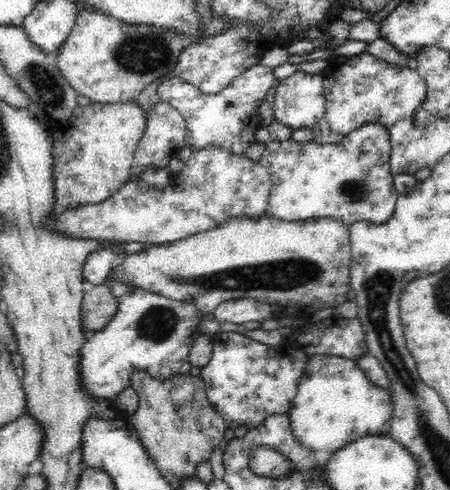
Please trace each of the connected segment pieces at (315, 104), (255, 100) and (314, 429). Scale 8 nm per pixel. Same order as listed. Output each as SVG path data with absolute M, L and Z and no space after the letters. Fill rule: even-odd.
M298 70L276 84L274 119L286 126L313 128L326 112L324 75Z
M252 64L240 73L218 94L203 93L194 85L178 78L163 78L157 90L158 96L170 106L178 109L185 118L185 146L199 151L215 146L224 150L243 154L256 142L255 130L262 124L258 108L274 84L274 73L262 64Z
M310 355L304 376L288 412L292 433L300 445L313 451L336 452L361 436L389 433L390 393L378 387L354 360L341 356Z

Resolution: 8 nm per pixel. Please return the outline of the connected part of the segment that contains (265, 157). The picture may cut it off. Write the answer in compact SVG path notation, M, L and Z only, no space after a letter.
M370 123L356 128L344 136L338 144L318 144L316 141L300 143L295 140L267 142L259 161L267 168L272 186L267 202L266 214L273 218L298 222L310 219L332 218L349 226L358 221L380 224L394 212L398 191L394 188L389 158L391 140L387 128Z

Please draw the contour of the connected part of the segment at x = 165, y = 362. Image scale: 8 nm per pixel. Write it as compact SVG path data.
M108 279L112 294L117 299L116 315L100 331L88 336L79 348L79 368L81 388L87 396L95 400L114 400L116 396L131 388L132 376L135 373L148 373L152 379L166 381L180 374L180 366L186 362L190 349L200 331L196 324L202 314L191 301L172 300L160 293L148 292L146 289L121 284L120 281Z

